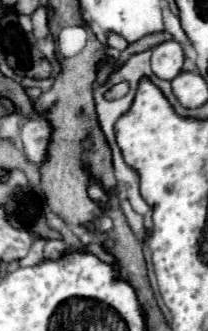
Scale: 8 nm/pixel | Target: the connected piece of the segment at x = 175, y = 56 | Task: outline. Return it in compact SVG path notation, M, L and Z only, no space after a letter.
M169 40L153 48L151 70L157 78L173 80L183 68L183 48L179 42Z

